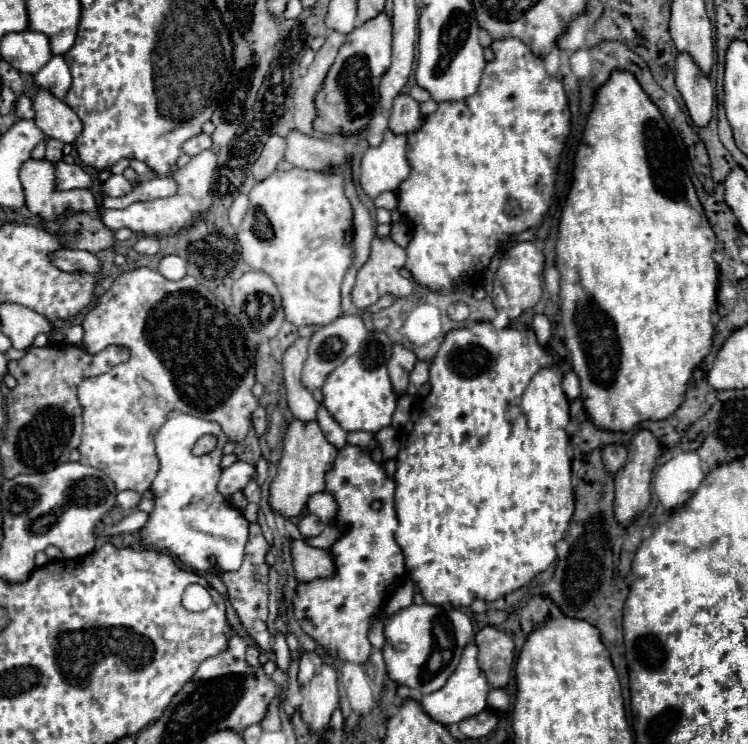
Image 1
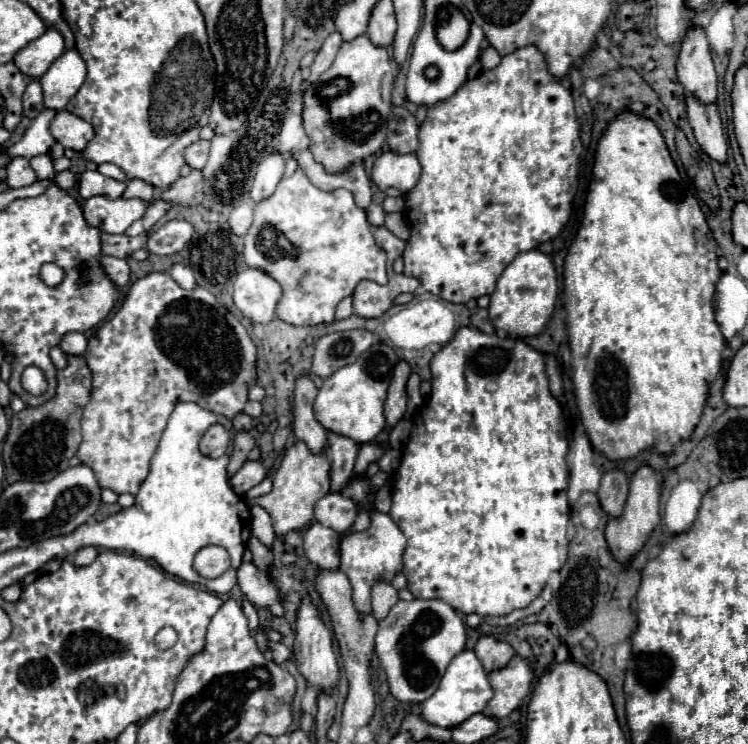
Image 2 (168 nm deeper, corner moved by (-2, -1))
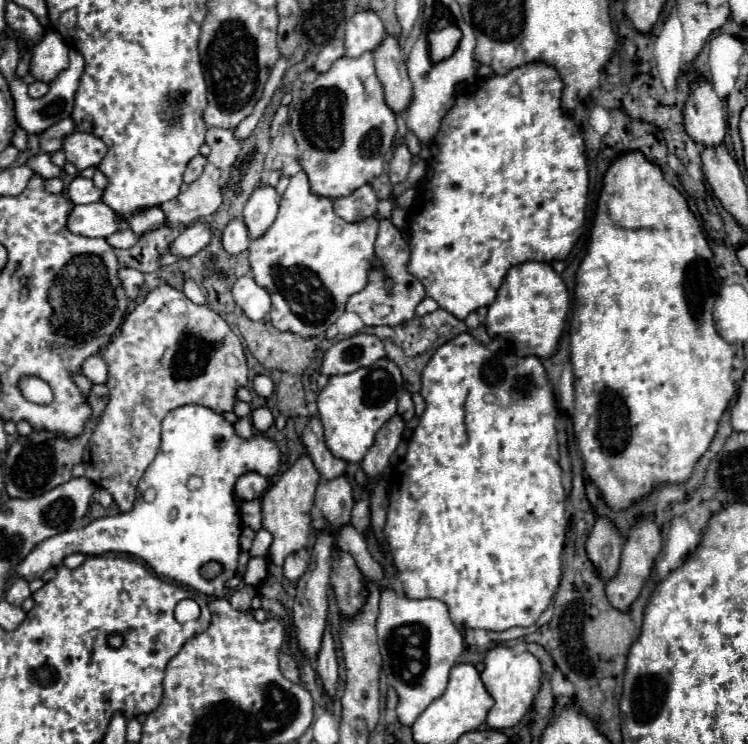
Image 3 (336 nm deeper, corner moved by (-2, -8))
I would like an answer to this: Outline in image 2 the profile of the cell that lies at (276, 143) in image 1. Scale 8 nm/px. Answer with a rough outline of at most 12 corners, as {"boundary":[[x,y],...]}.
{"boundary":[[279,151],[259,163],[251,197],[261,201],[283,177],[285,157]]}

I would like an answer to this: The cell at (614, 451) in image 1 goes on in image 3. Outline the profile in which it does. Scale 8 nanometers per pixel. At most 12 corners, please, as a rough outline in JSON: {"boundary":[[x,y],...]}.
{"boundary":[[597,518],[585,544],[601,580],[619,570],[623,540]]}

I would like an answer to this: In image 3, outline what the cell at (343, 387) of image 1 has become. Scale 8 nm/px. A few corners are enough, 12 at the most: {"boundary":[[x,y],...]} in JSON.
{"boundary":[[395,362],[331,376],[319,392],[327,446],[361,462],[395,416]]}

